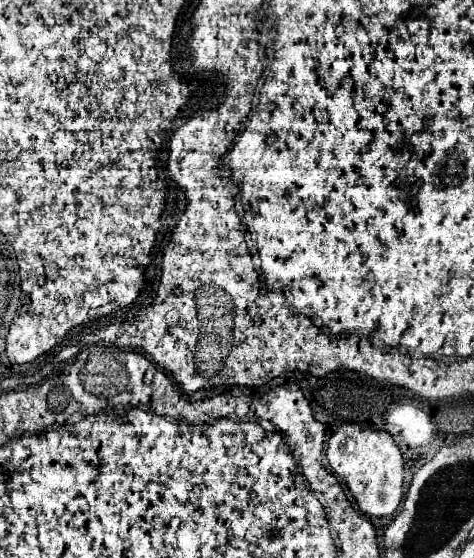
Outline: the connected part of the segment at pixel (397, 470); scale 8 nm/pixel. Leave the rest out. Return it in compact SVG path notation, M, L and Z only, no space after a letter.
M356 424L340 426L328 440L326 458L336 476L340 476L350 488L360 510L366 510L374 518L392 516L402 500L404 460L402 452L394 444L392 436L384 430L368 430Z

